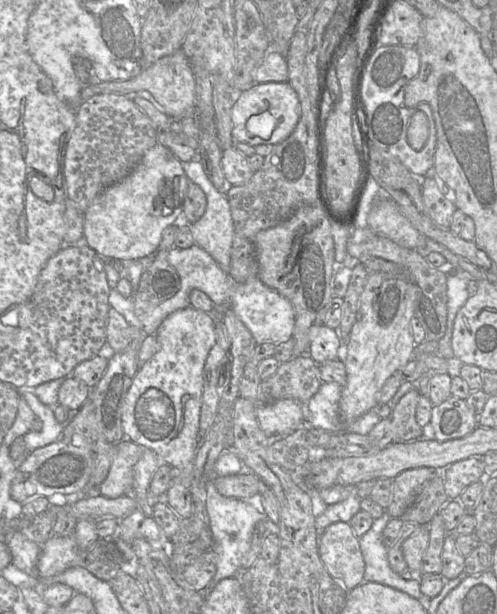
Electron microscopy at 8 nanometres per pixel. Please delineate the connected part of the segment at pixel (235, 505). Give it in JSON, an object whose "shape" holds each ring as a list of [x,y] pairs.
{"shape":[[[212,480],[207,482],[206,490],[209,532],[213,539],[213,546],[209,551],[213,552],[216,557],[216,573],[212,583],[217,583],[222,579],[239,576],[242,573],[241,560],[250,548],[254,528],[266,516],[250,501],[221,495]]]}

